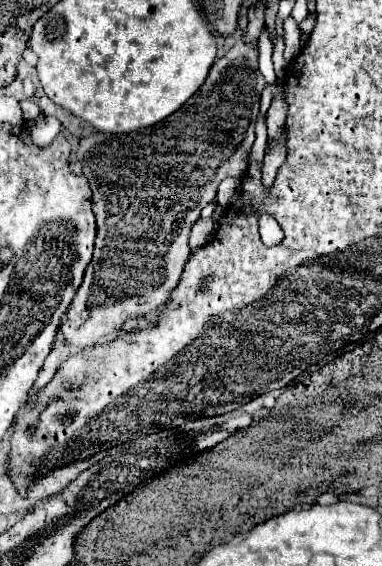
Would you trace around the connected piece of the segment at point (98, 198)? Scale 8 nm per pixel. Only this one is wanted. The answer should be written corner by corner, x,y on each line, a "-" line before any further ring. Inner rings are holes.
239,38
235,42
235,46
211,66
207,80
195,92
195,96
189,102
185,102
177,112
167,116
163,122
159,122
155,126
149,126
149,128
143,128
143,130
133,132
133,134
105,134
105,132
97,132
97,134
87,136
87,138
83,138
79,142
77,158
83,164
83,174
89,180
89,186
93,190
93,212
97,216
97,240
95,240
93,260
89,262
89,266
85,270
83,284
79,286
79,290
77,290
77,294
75,294
67,314
65,314
65,320
61,324
61,332
67,334
65,338
69,340
69,344
73,344
77,348
85,348
85,346
97,344
97,342
105,340
107,336
113,336
113,334
121,332
125,328
127,320
137,320
141,316
147,316
149,312
157,310
159,306
163,306
169,300
173,288
179,284
183,266
185,266
185,262
187,262
187,258
191,254
191,248
189,248
191,226
197,222
201,210
215,198
219,182
223,178
227,178
227,176
243,176
245,170
247,170
247,156
249,156
249,150
251,150
253,140
255,140
255,118
259,114
259,98
261,98
261,92
265,88
265,78
261,76
261,72
257,68
257,56
259,56
257,44
247,44
243,38

